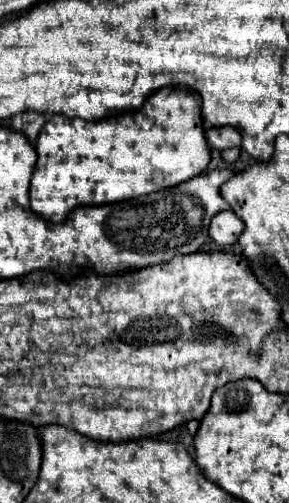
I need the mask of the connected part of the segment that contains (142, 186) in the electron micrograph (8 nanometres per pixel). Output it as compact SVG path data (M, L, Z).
M161 87L151 97L147 97L147 101L135 113L107 117L103 121L51 115L39 133L35 151L37 165L29 185L31 209L53 223L63 223L75 207L105 205L175 187L183 181L189 181L191 177L201 175L211 161L203 119L199 113L199 93L187 87Z

